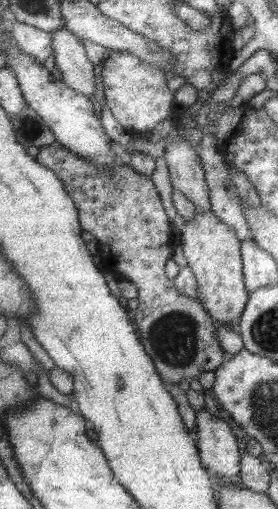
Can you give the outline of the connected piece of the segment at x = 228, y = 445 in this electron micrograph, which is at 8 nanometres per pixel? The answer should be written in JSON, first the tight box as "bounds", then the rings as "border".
{"bounds":[195,409,240,486],"border":[[[200,409],[195,413],[196,445],[200,452],[201,463],[214,474],[220,484],[240,486],[237,473],[239,459],[236,439],[222,418],[214,417]]]}

